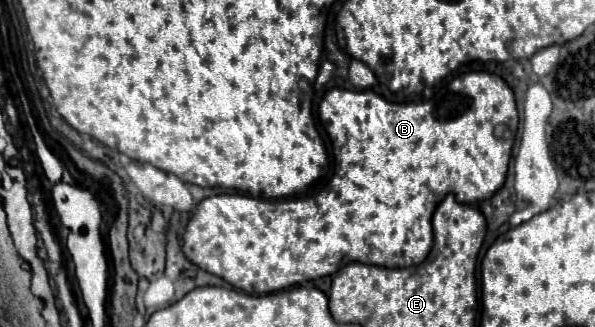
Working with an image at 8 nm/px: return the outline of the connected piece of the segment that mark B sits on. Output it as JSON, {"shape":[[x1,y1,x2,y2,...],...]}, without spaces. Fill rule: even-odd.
{"shape":[[469,72,463,74,455,80,451,80,445,88,441,88,439,92,435,92,435,96,431,96,429,100,421,100,421,102,411,102,417,104,407,106,407,104,395,104,389,102,385,98,381,98,379,94,375,94,373,90,343,90,343,88,333,88,325,94,325,98,319,104,319,120,331,140,333,146,333,164,335,164,335,174,331,176,329,184,325,190,321,190,317,196,311,198,279,198,279,200,261,200,261,198,251,198,245,194,217,194,217,196,207,196,203,198,187,226,185,226,185,234,183,234,183,254,187,256,187,260,191,260,195,266,203,268,205,272,211,272,223,280,227,280,231,286,236,289,243,290,247,294,269,294,269,292,279,292,285,290,289,286,307,282,307,280,315,280,321,276,329,276,335,274,339,268,351,264,351,262,363,262,363,264,375,264,375,266,385,266,385,268,407,268,407,266,417,266,421,264,433,244,433,228,431,228,431,216,435,206,449,194,453,192,455,198,459,202,477,202,483,200,491,194,495,194,503,182,505,182,505,174,507,174,507,164,509,164,509,156,511,156,511,148,513,148,513,140,515,140,515,132,517,132,517,108,515,108,515,98,511,88,503,82,503,78,489,74,489,72]]}

